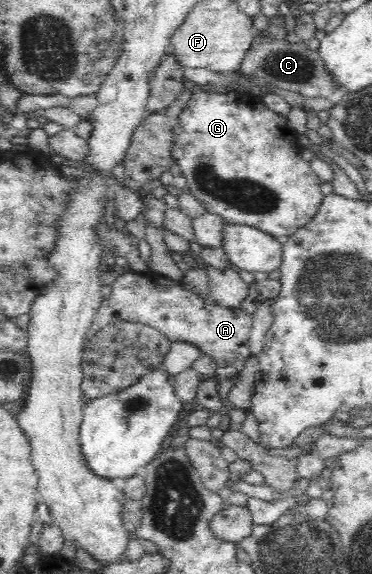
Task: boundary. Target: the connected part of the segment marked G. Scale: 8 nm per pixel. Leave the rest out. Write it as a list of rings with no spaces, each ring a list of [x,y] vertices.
[[[192,88],[192,98],[186,104],[186,108],[182,110],[176,126],[172,128],[174,131],[174,146],[172,146],[172,159],[180,166],[182,175],[187,179],[187,191],[192,197],[196,198],[202,204],[205,212],[219,214],[219,216],[229,224],[247,225],[262,230],[276,238],[280,243],[284,244],[288,238],[295,234],[296,231],[307,226],[318,213],[322,205],[325,195],[320,190],[322,182],[320,178],[314,174],[311,168],[311,162],[306,162],[300,156],[302,146],[298,142],[298,132],[288,126],[288,119],[284,115],[272,112],[268,106],[264,104],[261,97],[243,96],[235,90],[227,93],[208,93],[207,91]]]

